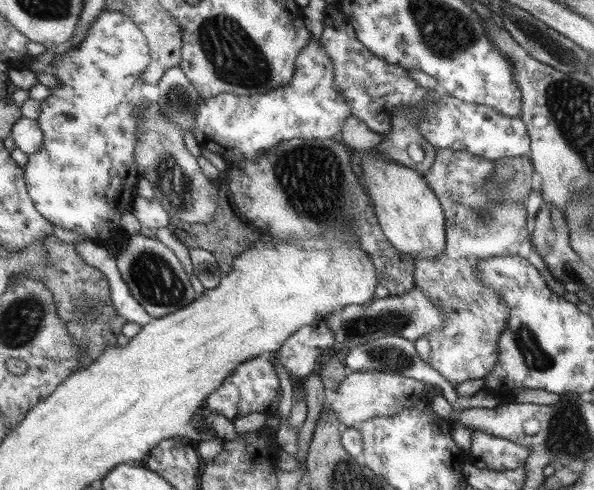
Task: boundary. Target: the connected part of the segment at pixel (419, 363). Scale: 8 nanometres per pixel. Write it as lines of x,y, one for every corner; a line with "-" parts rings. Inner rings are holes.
386,335
374,340
369,340
360,344
352,350
348,350
346,357
343,359
345,365
356,372
380,371
385,373
396,373
407,376
427,384
435,385
443,394
445,399
457,410
465,408
494,408
499,405
495,396
480,390
472,396
458,397
456,387
452,386
438,371
434,370
416,350
415,341
405,339
401,336

